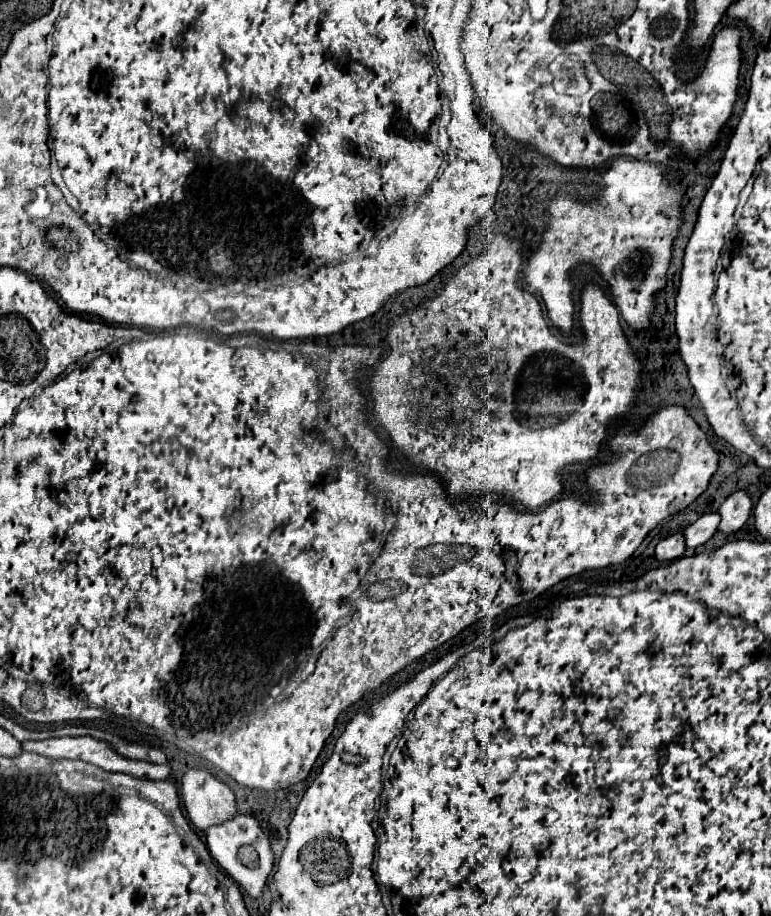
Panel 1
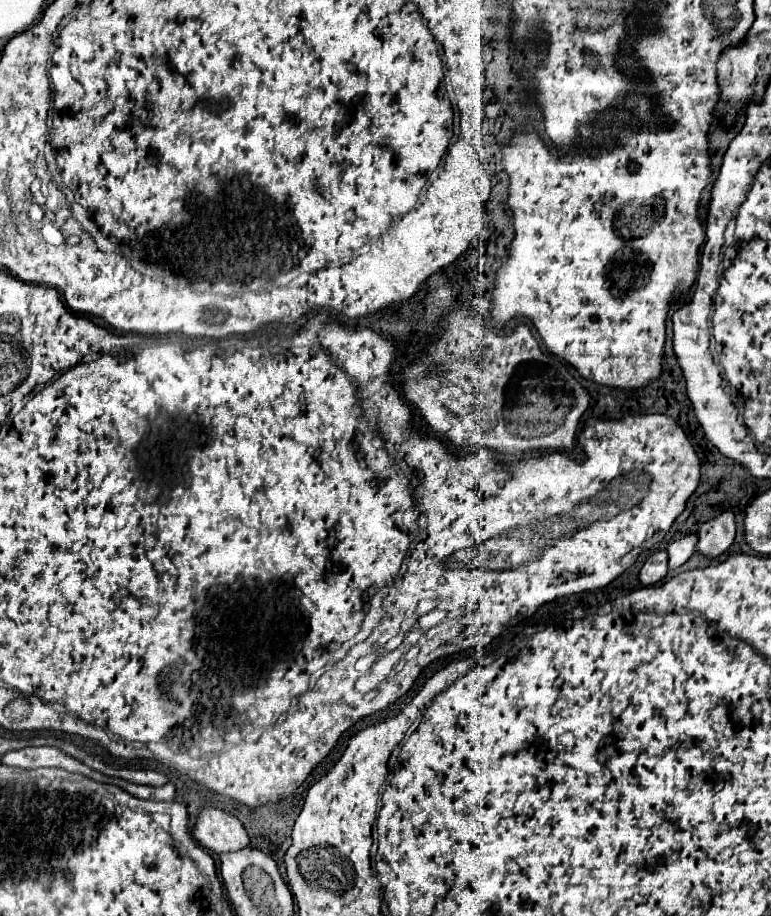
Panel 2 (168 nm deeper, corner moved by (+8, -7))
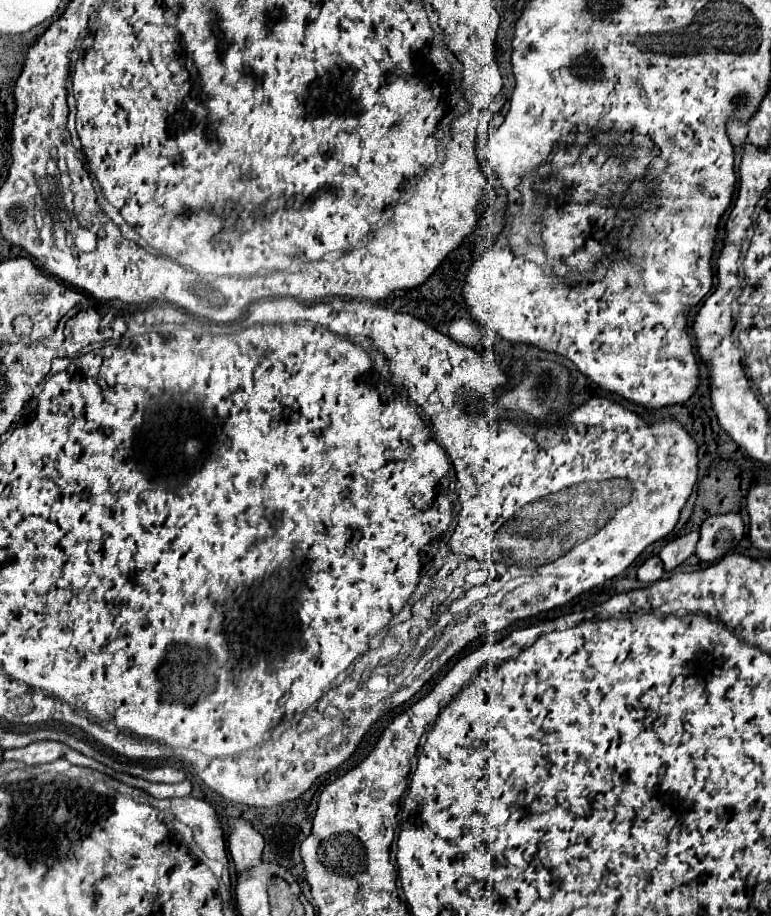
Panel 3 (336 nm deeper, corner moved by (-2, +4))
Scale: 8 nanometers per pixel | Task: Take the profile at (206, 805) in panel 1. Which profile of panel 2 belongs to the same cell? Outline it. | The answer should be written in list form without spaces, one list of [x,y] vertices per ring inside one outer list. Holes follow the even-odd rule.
[[[204,808],[200,812],[194,826],[194,838],[214,854],[236,852],[250,844],[242,822],[218,808]]]

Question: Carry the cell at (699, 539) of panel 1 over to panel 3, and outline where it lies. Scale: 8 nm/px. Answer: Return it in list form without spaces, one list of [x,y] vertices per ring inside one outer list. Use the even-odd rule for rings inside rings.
[[[692,531],[688,535],[682,535],[674,541],[670,541],[662,551],[660,551],[660,559],[664,563],[664,569],[670,571],[674,567],[678,567],[680,563],[684,563],[696,549],[696,543],[700,539],[698,531]]]

